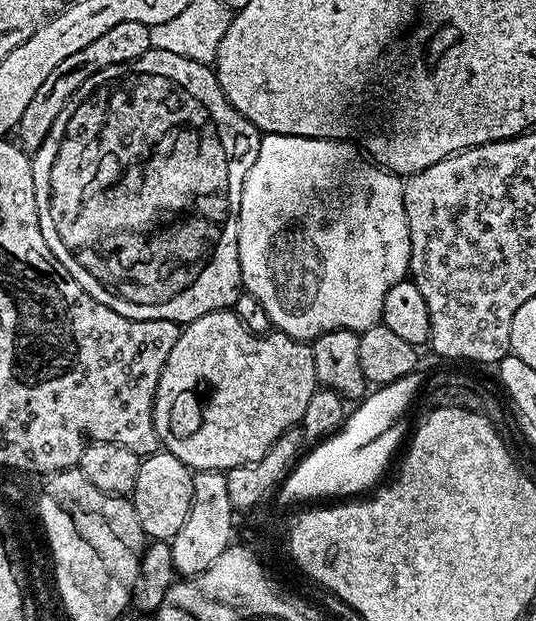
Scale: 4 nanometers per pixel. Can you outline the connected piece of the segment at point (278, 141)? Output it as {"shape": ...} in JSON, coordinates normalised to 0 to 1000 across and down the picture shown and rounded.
{"shape":[[[489,216],[476,266],[461,272],[461,285],[453,291],[453,311],[446,324],[442,351],[442,393],[451,464],[479,480],[483,491],[491,491],[491,498],[498,498],[498,510],[506,510],[515,531],[556,549],[582,549],[593,546],[603,536],[618,536],[625,530],[647,530],[672,536],[711,520],[715,483],[722,480],[729,459],[744,459],[744,452],[752,452],[763,443],[767,382],[759,362],[759,337],[752,330],[754,303],[750,283],[720,275],[716,269],[705,269],[657,229],[556,217]]]}

